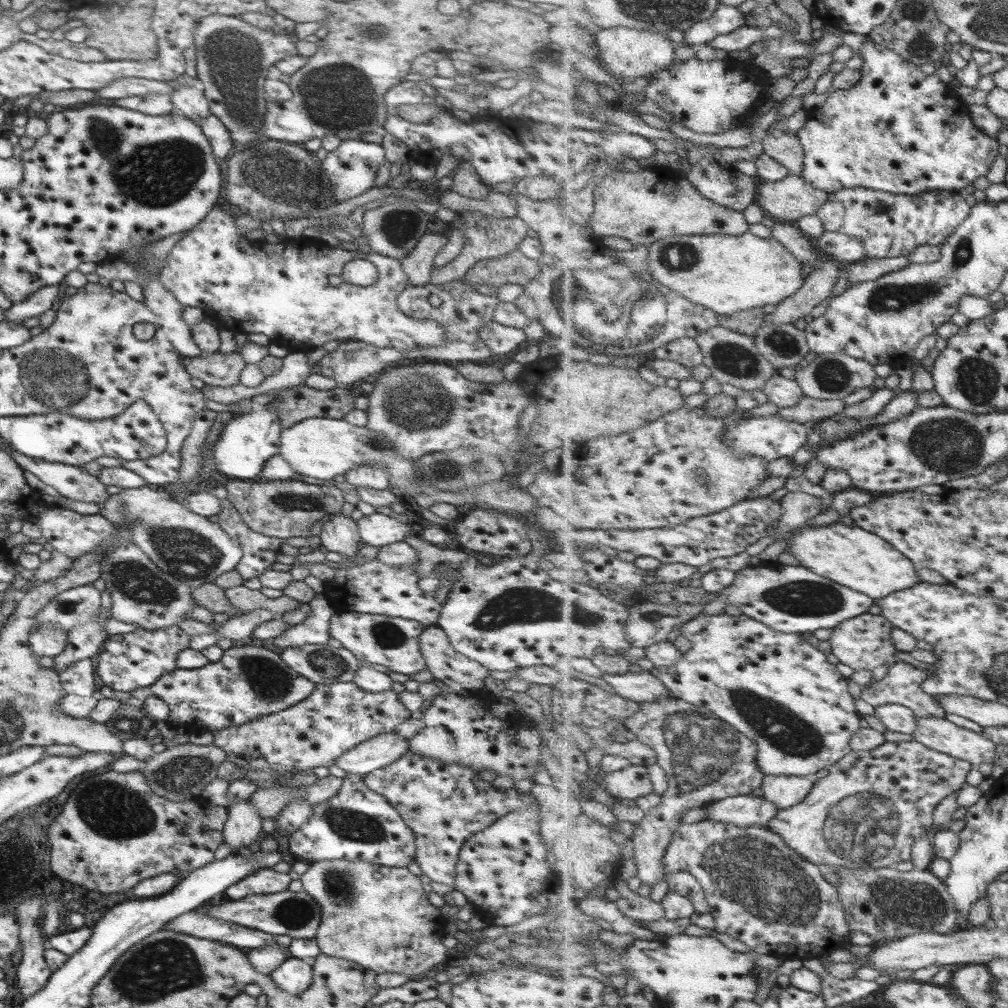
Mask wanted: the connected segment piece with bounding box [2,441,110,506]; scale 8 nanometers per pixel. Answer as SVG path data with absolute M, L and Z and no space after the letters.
M4 441L2 446L18 467L25 472L31 472L43 484L51 486L53 490L57 491L57 494L60 494L61 498L93 502L93 504L101 506L110 496L105 491L102 481L81 467L26 457Z

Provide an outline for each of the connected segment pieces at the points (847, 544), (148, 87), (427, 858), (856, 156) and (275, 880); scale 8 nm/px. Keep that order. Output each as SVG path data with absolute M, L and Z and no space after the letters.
M828 524L827 526L802 526L777 538L787 542L790 553L809 570L825 575L853 590L868 594L876 601L900 590L913 588L920 581L917 566L887 540L865 530L857 524Z
M119 78L109 82L103 88L92 90L97 98L105 100L115 100L115 98L125 98L130 96L139 96L147 93L171 94L175 89L174 83L165 81L155 81L145 78Z
M407 750L401 758L391 762L388 766L373 770L362 777L366 788L375 794L381 794L387 798L387 802L397 810L397 814L403 818L405 826L411 829L414 836L415 854L414 861L431 882L453 886L455 875L455 865L458 859L458 852L465 839L473 833L483 830L493 824L497 818L518 810L525 809L529 805L537 805L536 799L532 795L525 796L517 789L507 789L500 791L492 786L490 782L483 782L477 778L477 772L473 768L465 766L447 766L440 762L435 762L433 758L417 756Z
M845 33L842 38L843 44L852 46L855 52L859 52L863 56L861 78L850 88L835 89L822 106L813 110L813 116L797 131L806 154L801 177L810 182L815 188L820 188L829 194L841 189L864 186L873 190L889 191L893 194L910 194L915 196L934 192L937 189L942 191L960 191L963 188L967 188L967 186L972 186L979 176L986 177L989 174L991 167L999 156L999 142L975 126L968 106L954 94L954 91L949 86L939 80L939 76L936 73L925 74L917 64L908 62L903 56L897 54L896 50L891 50L889 47L875 42L869 35Z
M271 869L259 870L229 886L223 894L233 900L241 900L249 895L274 894L288 890L291 882L288 874L279 874Z

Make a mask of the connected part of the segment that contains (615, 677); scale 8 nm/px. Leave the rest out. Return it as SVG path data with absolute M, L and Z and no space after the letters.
M651 671L637 673L609 674L603 673L602 683L620 694L638 703L661 700L665 695L671 696L670 690Z

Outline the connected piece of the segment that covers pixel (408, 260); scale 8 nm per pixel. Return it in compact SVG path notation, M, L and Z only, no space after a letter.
M431 231L419 238L413 250L400 260L400 268L409 280L407 287L425 286L430 282L433 259L447 241L448 237L442 233Z

